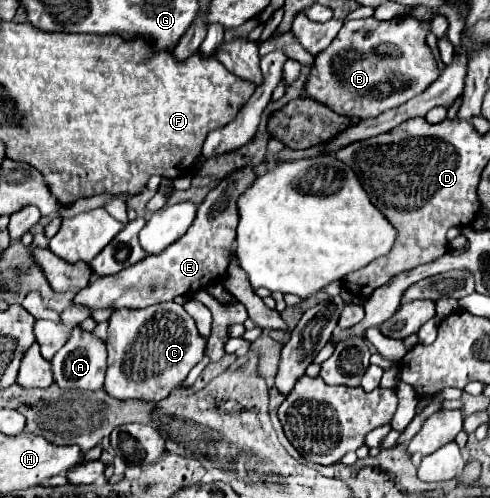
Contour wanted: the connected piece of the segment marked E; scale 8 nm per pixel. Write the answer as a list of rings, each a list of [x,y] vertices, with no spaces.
[[[241,168],[229,174],[199,204],[193,224],[189,226],[185,236],[181,236],[177,242],[173,242],[173,246],[169,246],[169,250],[157,256],[147,256],[137,262],[137,266],[129,266],[113,276],[89,280],[89,284],[79,290],[71,302],[87,306],[91,310],[107,306],[113,310],[141,310],[151,304],[171,302],[173,298],[183,294],[193,294],[223,278],[233,250],[233,230],[237,228],[237,194],[241,194],[241,190],[245,190],[245,186],[249,186],[253,178],[255,174],[251,168]]]

